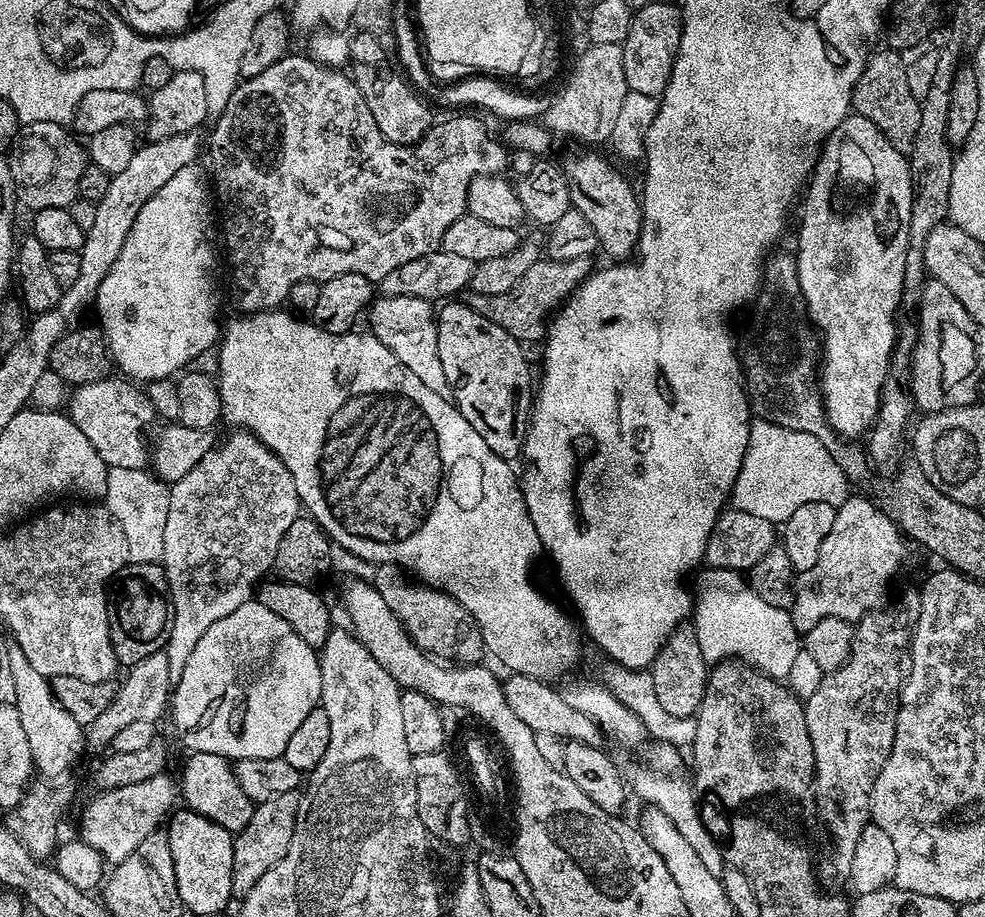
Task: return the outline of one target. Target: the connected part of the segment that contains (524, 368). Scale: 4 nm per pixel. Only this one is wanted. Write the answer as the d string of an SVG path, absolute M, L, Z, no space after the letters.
M448 302L444 309L436 312L436 329L438 330L438 358L442 358L442 370L446 373L446 382L452 391L451 399L456 405L456 409L462 414L462 418L466 418L466 422L470 422L470 426L474 426L474 430L478 430L478 435L486 442L486 446L490 446L490 450L494 450L494 454L498 454L503 460L512 462L521 455L524 439L528 433L528 422L532 415L532 401L534 399L534 372L532 376L532 368L528 365L528 360L524 357L525 345L521 341L516 340L509 332L502 330L502 326L498 326L494 322L490 322L490 318L486 318L482 314L475 312L466 302L460 304L452 304L456 302Z

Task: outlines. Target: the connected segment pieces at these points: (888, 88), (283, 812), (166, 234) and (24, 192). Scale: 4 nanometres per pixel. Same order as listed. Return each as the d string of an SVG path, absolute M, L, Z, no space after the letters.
M876 50L869 56L852 91L852 108L855 115L874 122L874 126L882 130L886 142L890 142L894 150L908 154L914 146L914 138L918 134L918 126L922 119L920 100L914 98L914 94L910 94L910 85L906 83L906 73L902 70L900 52L887 51Z
M299 791L290 794L278 794L278 798L270 798L270 802L262 802L253 807L250 822L242 831L235 833L234 866L232 867L233 897L243 898L250 894L250 890L266 870L270 870L290 850L290 838L294 838L294 826L298 818L298 810L302 803Z
M199 163L182 166L182 170L138 210L138 218L118 258L114 258L114 266L110 266L106 278L102 278L102 286L98 286L94 301L94 312L100 315L98 327L104 333L115 367L117 364L125 377L136 382L175 377L218 340L216 311L220 308L220 292L216 287L220 284L222 264L216 261L216 252L208 237L215 232L217 235L218 228L212 225L214 200L210 195L210 180L200 167Z
M30 122L21 127L10 149L8 165L14 178L16 199L23 207L25 204L35 213L43 208L68 208L75 202L80 194L78 178L82 178L82 170L90 162L85 145L79 142L62 124Z

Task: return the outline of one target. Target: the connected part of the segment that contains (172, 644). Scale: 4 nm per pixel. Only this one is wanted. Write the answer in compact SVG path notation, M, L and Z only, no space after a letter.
M236 430L208 453L182 478L171 485L170 510L166 513L166 534L162 537L164 573L174 606L174 626L163 647L170 664L170 678L175 682L186 670L194 646L218 618L234 614L238 606L253 599L258 585L273 571L282 534L302 514L300 495L290 470L259 438L247 430Z

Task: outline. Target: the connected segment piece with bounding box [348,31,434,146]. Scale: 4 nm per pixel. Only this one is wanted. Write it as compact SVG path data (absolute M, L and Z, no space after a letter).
M357 31L355 35L348 41L350 75L366 98L366 106L370 106L374 122L378 122L378 130L382 130L390 144L417 144L434 123L431 110L420 101L421 93L401 75L389 49L384 48L374 34Z

